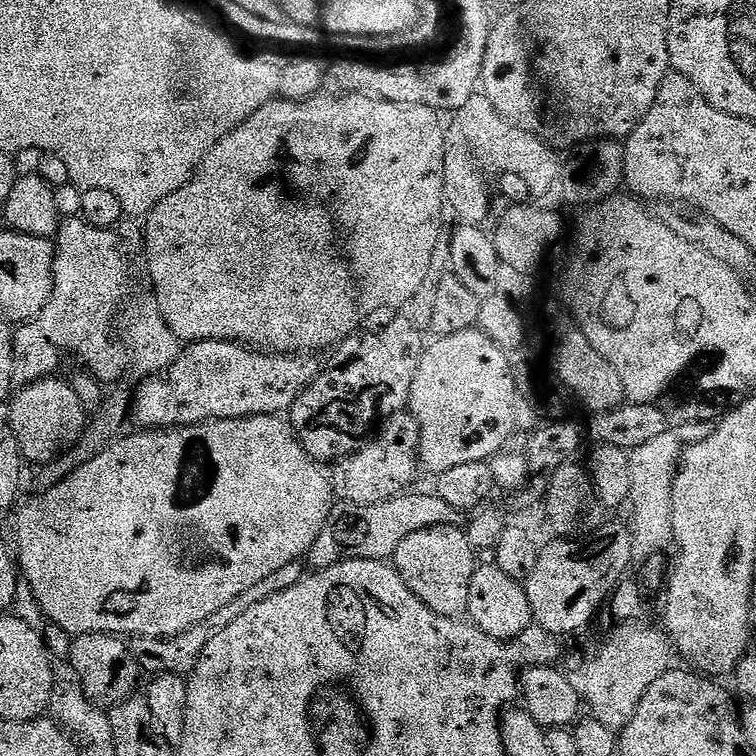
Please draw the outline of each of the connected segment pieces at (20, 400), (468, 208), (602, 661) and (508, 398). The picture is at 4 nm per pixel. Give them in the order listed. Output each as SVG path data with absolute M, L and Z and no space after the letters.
M67 379L39 380L19 389L6 408L8 424L20 447L21 457L35 466L49 464L80 441L86 427L86 409Z
M482 92L476 93L454 112L445 127L443 142L443 194L445 203L465 224L483 225L490 212L490 192L486 176L499 178L506 174L526 179L535 197L548 193L557 185L562 170L559 156L551 145L510 123L498 114Z
M624 622L612 632L612 637L593 654L588 660L588 665L584 668L584 684L582 683L582 700L587 711L602 726L606 726L611 732L619 734L628 723L630 718L634 718L634 710L638 710L638 702L642 702L642 694L662 678L662 674L668 671L670 661L670 641L663 631L651 628L645 622Z
M477 327L449 336L436 336L433 341L425 347L422 362L418 362L408 399L420 431L420 463L432 474L439 474L454 466L466 466L466 462L491 461L496 453L505 451L507 444L504 443L516 428L518 376L514 368L512 372L509 353L490 342Z

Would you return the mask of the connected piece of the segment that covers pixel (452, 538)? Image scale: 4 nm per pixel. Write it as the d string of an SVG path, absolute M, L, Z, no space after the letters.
M439 524L410 534L398 545L394 557L397 574L434 610L434 614L463 617L468 611L471 578L478 567L477 551L470 546L464 528L454 524Z

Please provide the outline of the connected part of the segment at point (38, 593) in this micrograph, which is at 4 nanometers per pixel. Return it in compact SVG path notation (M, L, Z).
M248 416L245 420L211 420L208 424L195 424L189 428L166 428L163 430L136 430L133 436L124 434L115 442L108 445L102 450L102 454L98 454L90 462L83 464L78 470L66 477L62 482L58 482L52 488L45 488L37 491L37 496L32 496L28 501L21 503L15 509L14 521L16 520L16 544L14 540L14 556L18 561L18 572L28 583L28 588L32 591L32 596L36 599L36 604L61 628L64 632L69 632L69 637L85 636L87 632L107 632L111 635L121 638L135 638L137 636L145 636L146 638L162 638L170 640L173 636L182 634L186 630L190 630L194 626L198 626L202 622L206 622L206 618L210 618L210 614L215 614L218 610L222 610L222 606L226 606L230 602L234 602L234 598L238 598L238 594L243 594L245 590L250 590L250 586L263 582L269 574L275 574L282 566L290 566L290 562L300 560L307 557L310 546L314 546L314 542L318 538L318 534L322 530L322 526L328 517L328 511L332 508L334 497L332 495L332 486L327 475L320 473L321 465L306 454L306 450L300 445L300 441L290 431L287 423L283 424L280 416Z

